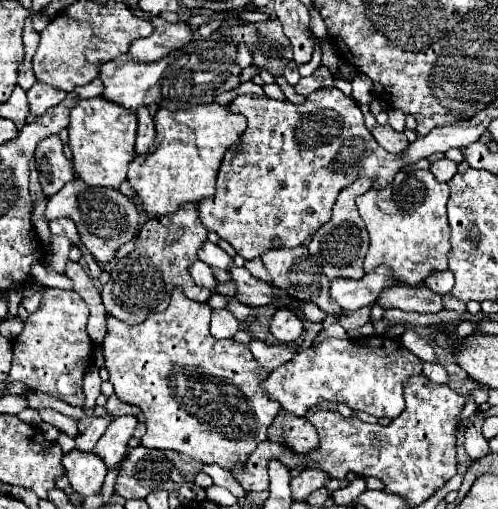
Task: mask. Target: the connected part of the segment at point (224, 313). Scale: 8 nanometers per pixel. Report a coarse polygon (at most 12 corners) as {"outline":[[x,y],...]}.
{"outline":[[213,310],[211,334],[233,338],[239,322],[229,310]]}

